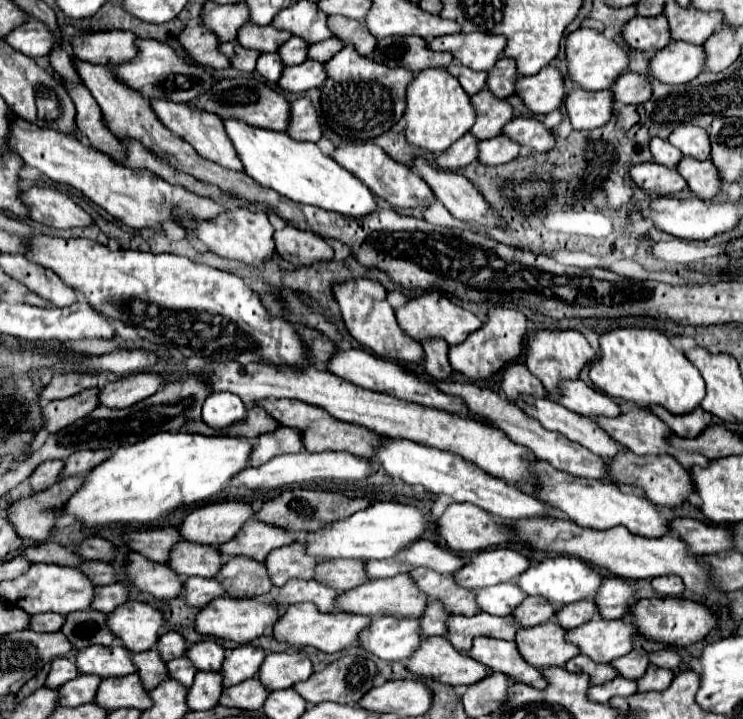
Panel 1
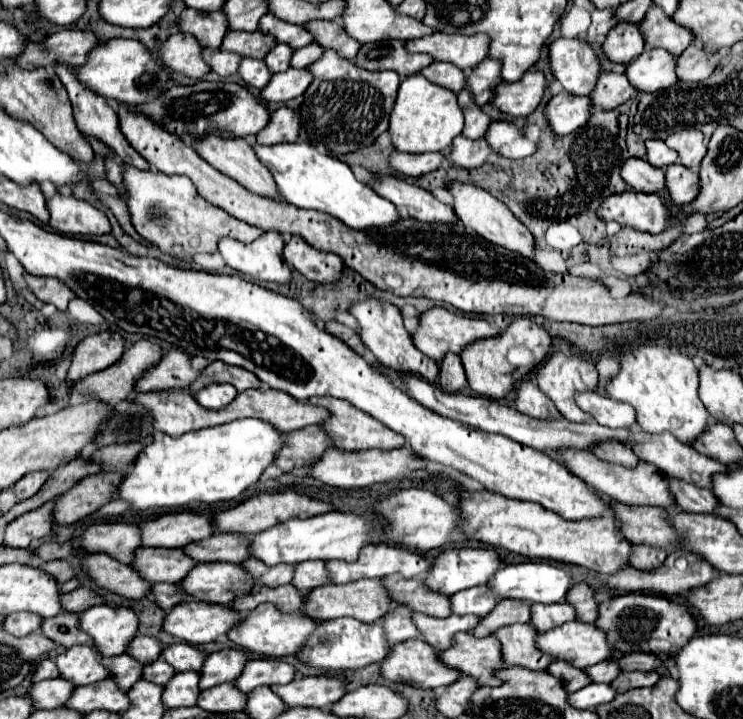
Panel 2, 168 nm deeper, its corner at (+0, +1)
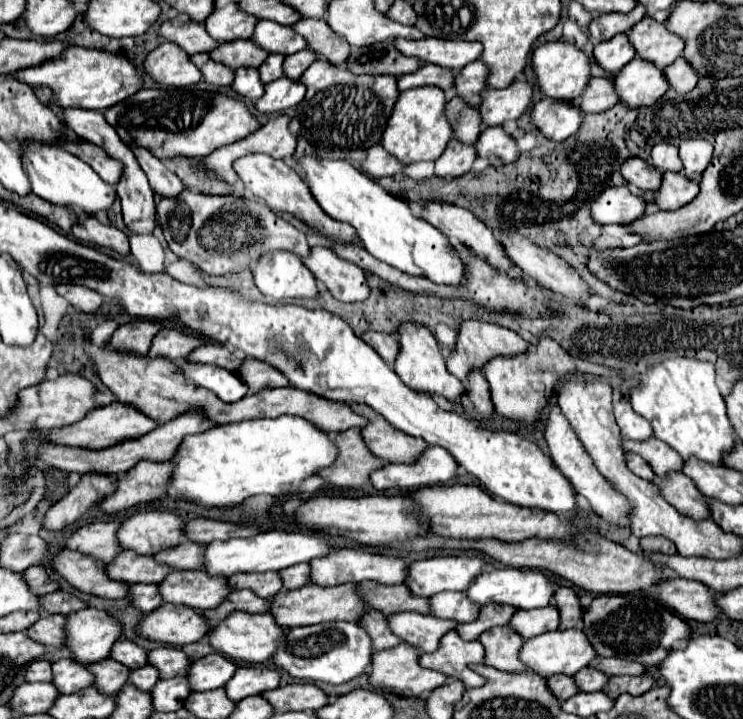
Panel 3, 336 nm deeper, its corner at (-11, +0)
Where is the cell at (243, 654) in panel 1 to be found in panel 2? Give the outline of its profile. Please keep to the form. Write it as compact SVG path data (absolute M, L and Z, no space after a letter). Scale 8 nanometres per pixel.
M224 649L218 653L210 653L204 659L200 669L200 689L210 689L222 685L226 681L234 681L246 665L246 657L242 651Z

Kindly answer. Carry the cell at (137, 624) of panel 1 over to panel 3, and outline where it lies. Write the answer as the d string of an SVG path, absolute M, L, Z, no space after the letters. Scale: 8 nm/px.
M83 608L67 616L67 648L79 662L95 664L111 656L113 644L121 638L123 628L105 610Z

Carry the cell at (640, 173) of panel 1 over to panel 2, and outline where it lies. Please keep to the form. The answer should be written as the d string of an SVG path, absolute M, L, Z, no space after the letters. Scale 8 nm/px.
M628 159L620 169L622 179L642 193L660 193L664 185L664 171L652 167L646 159Z

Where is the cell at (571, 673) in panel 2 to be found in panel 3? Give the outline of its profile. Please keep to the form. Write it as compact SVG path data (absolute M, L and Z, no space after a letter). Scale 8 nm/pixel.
M553 674L547 678L547 684L549 684L549 690L561 700L569 700L571 696L575 696L579 692L575 678L567 676L567 674Z

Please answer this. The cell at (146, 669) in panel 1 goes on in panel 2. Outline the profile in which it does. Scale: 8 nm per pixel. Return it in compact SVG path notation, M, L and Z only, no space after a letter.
M118 655L118 657L110 657L104 659L104 665L108 665L108 669L112 669L112 679L120 685L120 689L128 691L142 675L142 663L138 663L136 659L132 659L130 655Z

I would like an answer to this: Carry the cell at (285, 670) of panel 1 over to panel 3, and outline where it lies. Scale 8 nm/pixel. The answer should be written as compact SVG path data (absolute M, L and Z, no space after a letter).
M247 666L247 668L239 668L235 672L235 676L231 678L231 682L227 682L225 690L227 690L227 696L233 702L239 702L239 700L243 700L247 696L263 694L267 690L273 690L279 684L281 684L279 670Z

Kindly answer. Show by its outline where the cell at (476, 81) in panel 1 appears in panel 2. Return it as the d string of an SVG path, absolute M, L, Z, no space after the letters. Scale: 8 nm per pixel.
M434 61L432 65L424 67L420 71L420 75L424 75L430 83L434 85L440 85L440 87L446 87L454 93L462 91L464 89L464 79L466 79L466 73L460 71L456 65L452 63L438 63Z

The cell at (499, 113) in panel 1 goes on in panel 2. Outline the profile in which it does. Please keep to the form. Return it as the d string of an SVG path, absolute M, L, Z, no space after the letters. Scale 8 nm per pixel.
M462 89L456 97L458 97L458 105L460 105L460 109L464 113L464 119L466 119L462 135L468 137L468 139L484 137L484 133L486 133L486 129L490 125L490 117L478 105L474 105L472 95L466 89Z

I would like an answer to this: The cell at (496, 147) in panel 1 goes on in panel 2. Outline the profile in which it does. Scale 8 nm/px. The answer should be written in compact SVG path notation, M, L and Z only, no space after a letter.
M456 137L452 141L452 149L446 151L446 163L454 167L464 167L464 169L474 169L480 167L486 157L492 155L492 149L484 139L466 139L466 137Z

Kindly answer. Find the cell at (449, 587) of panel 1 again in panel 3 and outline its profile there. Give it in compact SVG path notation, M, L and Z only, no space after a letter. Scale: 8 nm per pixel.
M359 582L359 590L365 596L367 606L381 610L383 614L397 614L397 612L419 612L431 614L431 604L423 596L415 596L409 586L385 586L379 582Z

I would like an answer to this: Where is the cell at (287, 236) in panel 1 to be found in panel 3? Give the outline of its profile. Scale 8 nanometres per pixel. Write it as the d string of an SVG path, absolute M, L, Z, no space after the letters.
M323 244L313 246L309 256L303 258L303 264L341 302L361 302L369 296L365 272L357 264L339 258Z

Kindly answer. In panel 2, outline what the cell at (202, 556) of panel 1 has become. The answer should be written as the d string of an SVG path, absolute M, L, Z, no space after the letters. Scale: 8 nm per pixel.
M140 547L136 549L130 567L150 583L176 583L180 581L180 577L186 577L188 569L194 567L194 561L190 561L190 557L184 557L180 549Z

